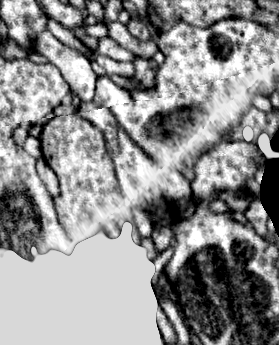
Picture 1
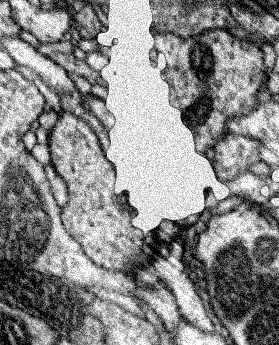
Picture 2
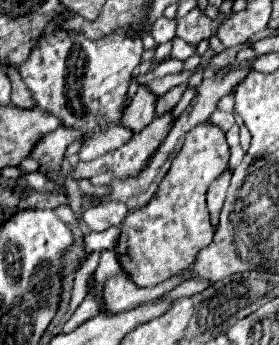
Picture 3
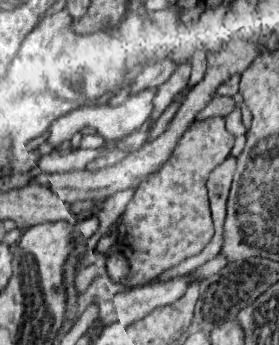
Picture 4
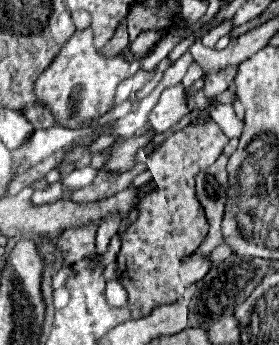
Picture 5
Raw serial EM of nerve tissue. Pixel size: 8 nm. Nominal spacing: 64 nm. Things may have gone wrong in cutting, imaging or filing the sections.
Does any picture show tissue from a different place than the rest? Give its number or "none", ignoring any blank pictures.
none

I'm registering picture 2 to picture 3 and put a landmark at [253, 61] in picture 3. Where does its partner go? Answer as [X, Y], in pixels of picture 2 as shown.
[25, 61]

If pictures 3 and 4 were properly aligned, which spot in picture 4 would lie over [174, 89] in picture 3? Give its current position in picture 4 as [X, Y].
[177, 74]

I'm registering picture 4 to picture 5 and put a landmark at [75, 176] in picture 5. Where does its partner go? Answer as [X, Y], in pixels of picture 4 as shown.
[76, 145]

